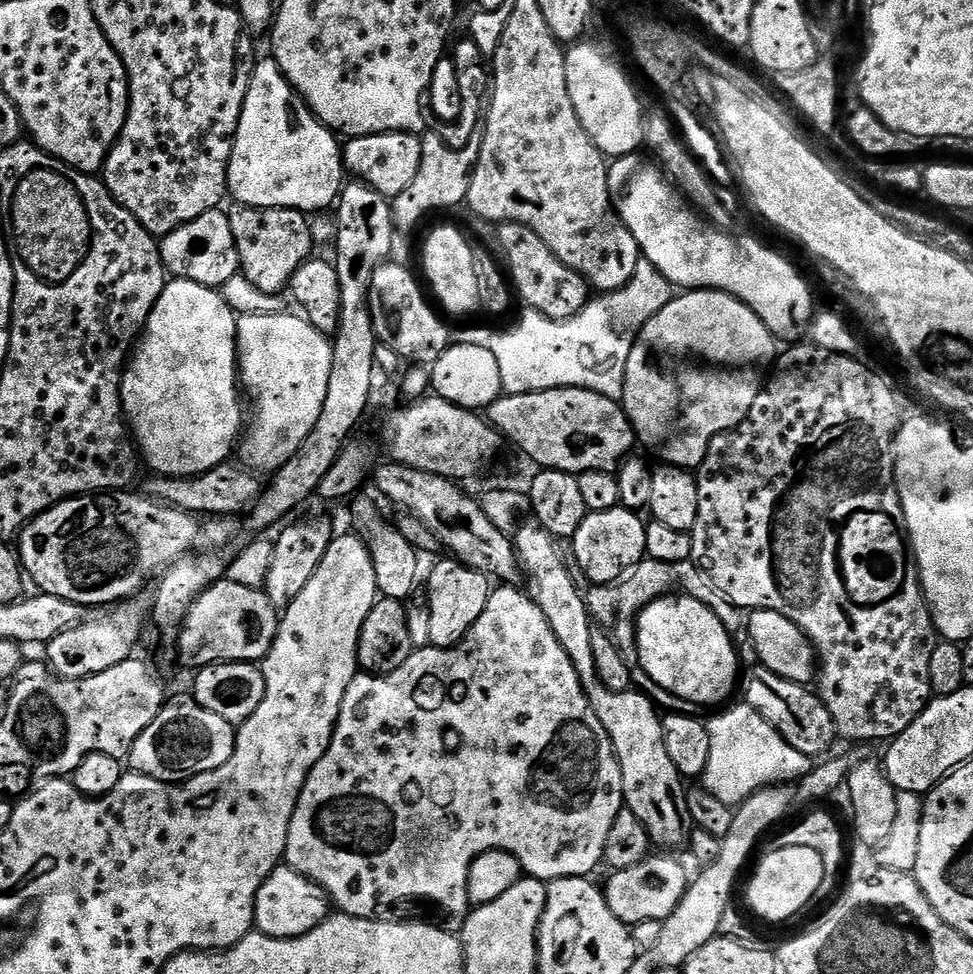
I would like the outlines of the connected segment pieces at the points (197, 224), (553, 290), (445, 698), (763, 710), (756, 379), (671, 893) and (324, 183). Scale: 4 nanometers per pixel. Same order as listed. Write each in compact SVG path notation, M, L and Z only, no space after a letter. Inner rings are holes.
M227 211L207 212L202 218L194 218L194 222L186 222L186 226L163 236L159 245L165 273L177 280L198 282L220 290L226 282L235 280L240 272L234 230L230 230Z
M501 223L500 248L504 251L503 263L506 265L507 275L513 289L525 300L527 307L534 312L540 312L552 320L565 320L578 314L588 305L590 299L590 285L583 276L576 273L573 268L567 268L530 230L521 224ZM508 263L508 268L507 264ZM589 292L589 293L588 293Z
M496 586L491 589L488 605L486 606L486 610L482 610L478 622L474 622L474 626L465 634L464 639L460 643L455 644L453 648L434 648L431 646L418 648L413 651L412 655L406 658L406 662L402 662L402 666L398 666L398 670L383 674L357 674L354 682L350 682L350 690L346 690L346 694L342 698L342 706L340 707L338 722L336 723L336 729L332 735L330 746L326 750L326 754L322 754L322 758L316 763L314 770L310 770L310 774L302 786L302 794L298 798L298 806L290 818L290 830L286 838L284 860L287 867L294 869L295 872L302 873L302 875L313 880L318 886L322 886L329 901L335 907L337 904L340 907L337 909L343 915L362 918L363 920L394 920L400 922L405 919L404 904L413 904L416 908L425 908L432 915L429 916L431 923L435 924L437 928L441 928L443 932L456 934L463 929L464 924L468 920L470 911L468 902L468 875L470 874L470 866L478 857L487 852L509 852L511 856L518 858L521 869L531 879L543 880L545 882L570 878L571 876L591 877L593 875L591 872L596 867L601 867L604 851L606 850L606 838L614 827L614 818L618 818L618 814L625 807L624 775L620 769L616 751L606 734L606 730L602 726L602 722L598 718L598 714L590 706L590 702L586 698L582 682L574 670L574 662L570 662L566 650L562 650L562 642L558 642L558 638L554 638L554 630L550 630L550 622L546 622L542 610L538 610L538 606L532 600L532 597L528 595L527 591L521 590L516 586Z
M755 667L750 669L748 677L745 680L743 677L742 680L744 696L748 699L745 700L747 707L762 714L762 718L766 718L766 722L770 722L770 726L774 726L774 730L778 730L778 734L782 734L782 738L786 738L786 742L794 746L794 750L813 758L823 757L823 752L838 740L838 733L834 718L820 701L819 695L811 687L782 678L768 668Z
M688 290L683 294L677 295L675 300L668 303L640 331L640 336L636 340L636 345L632 347L632 353L626 366L622 407L628 414L628 420L631 422L633 430L636 431L637 441L641 445L645 444L650 451L657 452L661 456L659 459L665 464L672 464L675 468L699 469L700 463L706 458L708 443L718 434L729 432L731 428L737 428L742 422L742 418L746 418L746 414L750 414L750 406L754 406L754 398L758 398L762 387L762 376L760 380L759 374L752 368L758 367L759 364L769 363L768 365L771 365L777 359L777 356L778 344L772 332L740 300L735 300L733 296L728 296L725 292L715 290Z
M650 854L642 862L638 862L629 868L622 868L611 873L612 877L608 880L608 885L603 885L602 891L610 910L623 924L629 926L647 920L663 920L682 902L684 892L689 886L690 875L675 860L675 855L656 856Z
M267 59L255 61L250 86L246 90L246 102L242 106L236 141L228 163L231 199L234 198L236 204L251 208L293 208L305 214L323 213L320 212L323 208L331 209L337 203L340 189L346 183L341 141L328 125L317 120L311 108L284 76L284 71L276 65L275 59Z

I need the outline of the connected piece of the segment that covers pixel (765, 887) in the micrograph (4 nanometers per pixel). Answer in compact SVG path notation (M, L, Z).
M794 845L786 849L771 849L768 854L761 858L748 884L748 904L762 919L780 924L798 915L808 903L816 900L818 890L826 883L826 877L822 854L818 850Z

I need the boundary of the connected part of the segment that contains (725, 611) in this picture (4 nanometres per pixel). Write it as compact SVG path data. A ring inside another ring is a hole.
M645 558L613 584L589 587L586 592L586 599L588 611L593 621L607 629L620 652L627 653L636 638L634 618L639 616L647 604L652 604L655 600L663 600L664 597L673 594L683 594L702 602L720 619L722 626L737 645L743 646L743 644L749 643L750 637L746 627L745 609L734 606L734 602L727 600L713 586L710 578L704 574L702 569L697 564L692 563L691 560L686 562L658 562Z

